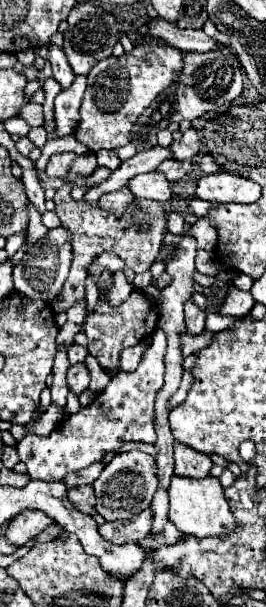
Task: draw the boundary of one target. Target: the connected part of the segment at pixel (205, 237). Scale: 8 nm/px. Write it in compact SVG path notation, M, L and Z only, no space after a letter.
M198 219L188 231L186 235L196 235L196 243L198 243L198 249L204 249L204 251L214 251L216 249L216 239L218 239L218 231L216 227L208 221L208 219Z

